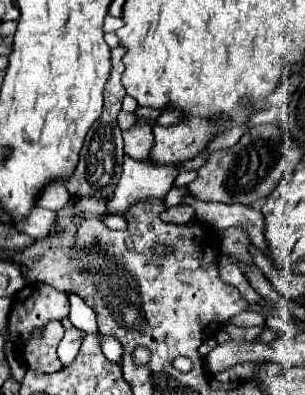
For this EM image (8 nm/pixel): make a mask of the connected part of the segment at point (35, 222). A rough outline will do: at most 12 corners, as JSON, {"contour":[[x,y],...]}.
{"contour":[[36,208],[16,228],[32,238],[56,234],[56,212]]}

